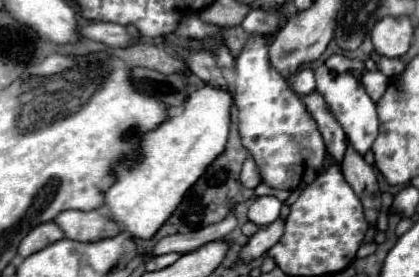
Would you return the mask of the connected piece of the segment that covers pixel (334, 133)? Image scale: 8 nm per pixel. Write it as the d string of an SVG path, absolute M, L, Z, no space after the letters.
M310 93L308 97L302 97L302 101L306 109L312 113L312 117L316 119L318 129L328 145L328 153L334 157L336 163L342 163L346 149L348 149L348 141L340 123L334 119L334 115L330 113L330 109L326 107L324 99L318 93Z

